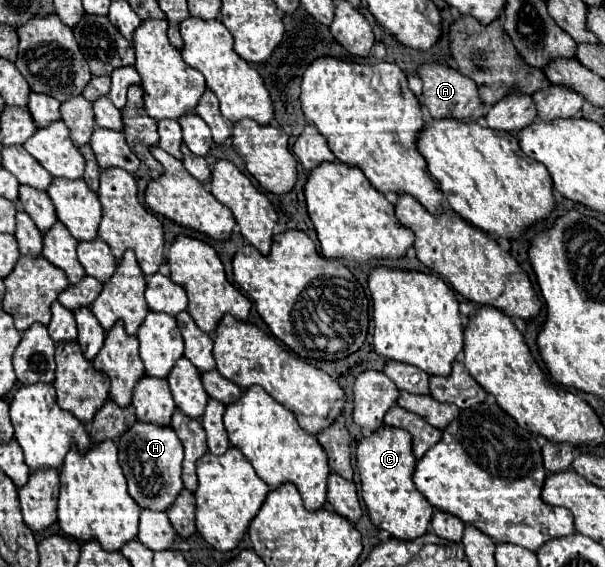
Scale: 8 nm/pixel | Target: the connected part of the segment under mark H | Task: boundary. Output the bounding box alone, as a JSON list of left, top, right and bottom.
[119,422,183,512]

